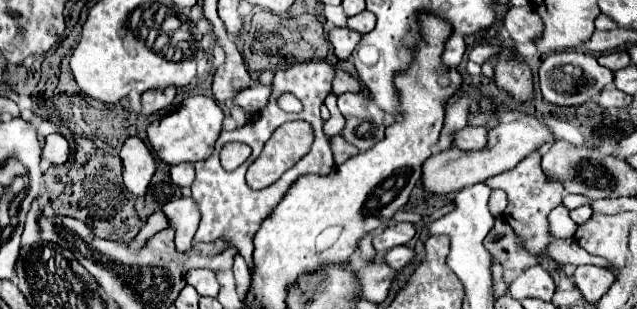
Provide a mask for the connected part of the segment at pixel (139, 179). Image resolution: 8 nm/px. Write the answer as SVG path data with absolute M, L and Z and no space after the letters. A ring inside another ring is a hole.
M137 136L127 138L121 148L121 160L125 188L135 196L143 196L155 174L155 160L149 148Z

